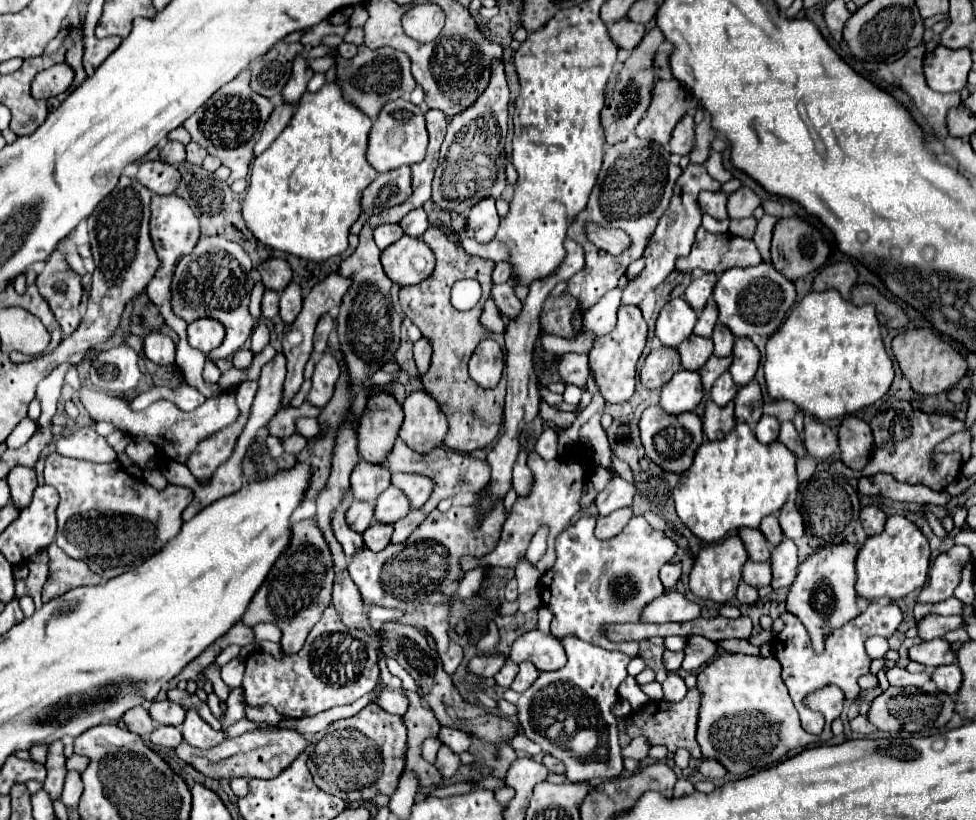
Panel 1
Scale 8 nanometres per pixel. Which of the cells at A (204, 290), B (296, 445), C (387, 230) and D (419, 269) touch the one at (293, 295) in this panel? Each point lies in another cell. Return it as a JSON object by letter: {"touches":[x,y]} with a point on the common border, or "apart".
{"A":"apart","B":"apart","C":"apart","D":"apart"}

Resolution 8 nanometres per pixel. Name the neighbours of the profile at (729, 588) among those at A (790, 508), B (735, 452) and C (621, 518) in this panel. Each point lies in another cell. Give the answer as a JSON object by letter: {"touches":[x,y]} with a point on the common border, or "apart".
{"A":"apart","B":{"touches":[722,538]},"C":"apart"}

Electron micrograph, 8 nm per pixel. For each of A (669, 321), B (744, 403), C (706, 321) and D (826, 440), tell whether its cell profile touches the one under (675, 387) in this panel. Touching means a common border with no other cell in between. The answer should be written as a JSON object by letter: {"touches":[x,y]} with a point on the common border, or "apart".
{"A":"apart","B":"apart","C":"apart","D":"apart"}

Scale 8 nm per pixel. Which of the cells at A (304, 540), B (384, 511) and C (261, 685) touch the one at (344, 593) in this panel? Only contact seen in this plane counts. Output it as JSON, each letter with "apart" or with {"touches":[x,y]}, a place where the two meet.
{"A":{"touches":[333,569]},"B":"apart","C":{"touches":[348,624]}}

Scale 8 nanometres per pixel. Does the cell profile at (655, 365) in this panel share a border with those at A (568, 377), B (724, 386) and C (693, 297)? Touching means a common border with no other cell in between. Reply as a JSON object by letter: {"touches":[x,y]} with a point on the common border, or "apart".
{"A":"apart","B":"apart","C":"apart"}

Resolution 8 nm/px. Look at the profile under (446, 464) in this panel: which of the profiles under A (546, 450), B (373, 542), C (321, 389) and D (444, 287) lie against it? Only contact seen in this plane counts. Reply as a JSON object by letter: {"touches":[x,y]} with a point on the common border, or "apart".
{"A":"apart","B":{"touches":[392,532]},"C":"apart","D":{"touches":[454,450]}}

